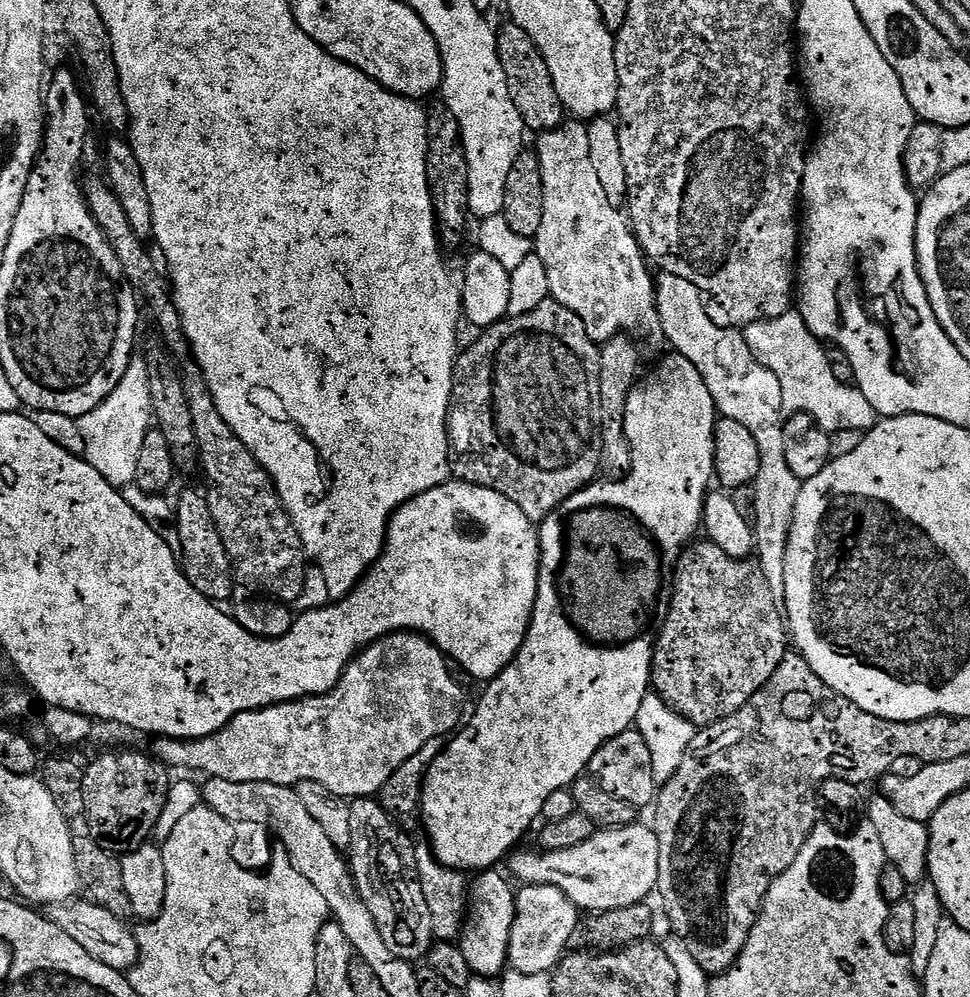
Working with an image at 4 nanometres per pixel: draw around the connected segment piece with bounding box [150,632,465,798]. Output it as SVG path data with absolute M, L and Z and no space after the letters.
M393 632L392 635L375 640L372 645L365 648L348 665L340 683L326 694L306 696L302 700L291 700L285 704L275 704L253 712L240 712L233 720L226 722L226 726L222 726L222 730L197 740L156 738L151 741L153 744L152 748L150 747L150 752L160 763L167 764L169 769L189 768L192 772L205 772L203 775L208 778L226 778L226 782L274 782L278 786L286 786L287 788L302 782L318 782L320 786L326 786L336 796L372 798L380 793L382 786L386 786L386 782L390 782L390 774L394 774L394 770L398 770L398 766L402 766L402 762L406 762L406 758L414 758L414 754L418 754L418 750L422 750L422 746L426 746L426 742L447 737L457 731L458 725L461 723L460 703L463 702L465 693L462 691L460 683L450 674L448 665L449 661L444 653L427 636L421 636L419 632Z

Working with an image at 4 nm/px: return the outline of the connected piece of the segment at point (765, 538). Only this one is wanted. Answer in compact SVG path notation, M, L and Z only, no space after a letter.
M669 272L657 275L654 280L656 288L656 309L660 315L660 329L663 337L673 344L675 355L685 356L694 366L698 366L698 374L702 374L702 382L706 382L706 390L716 403L717 413L723 419L733 420L750 430L754 442L758 442L758 474L754 491L756 491L756 520L754 516L754 535L756 537L755 555L758 557L760 569L774 590L784 587L786 578L786 546L788 535L792 529L794 506L798 502L798 494L802 481L797 478L786 462L783 428L786 421L786 409L782 398L782 386L778 378L766 366L762 366L754 358L750 346L744 341L743 331L718 326L710 318L702 293L694 286L694 282L686 282L686 278L678 278Z

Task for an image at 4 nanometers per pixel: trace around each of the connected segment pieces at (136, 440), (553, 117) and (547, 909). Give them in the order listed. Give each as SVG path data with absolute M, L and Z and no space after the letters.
M133 362L112 393L97 408L90 410L90 414L79 417L82 442L86 442L84 459L94 466L94 470L98 470L98 474L102 474L102 478L106 478L106 482L121 490L127 489L127 484L131 485L138 474L138 454L142 454L144 441L144 432L140 428L140 396L142 400L142 368L141 365L139 368L139 363Z
M511 22L505 24L505 28L501 27L496 33L496 49L498 58L502 62L502 70L506 74L510 98L514 98L514 106L522 118L525 129L529 133L539 134L559 128L561 124L565 123L566 113L558 98L558 90L554 90L554 78L550 78L550 70L538 50L538 46L534 46L534 42L530 42L530 34L526 34L526 30L522 30L517 24Z
M545 884L525 885L517 891L514 929L511 930L511 946L508 951L509 965L524 975L545 974L553 971L567 953L567 946L579 931L580 910L569 902L562 890Z

